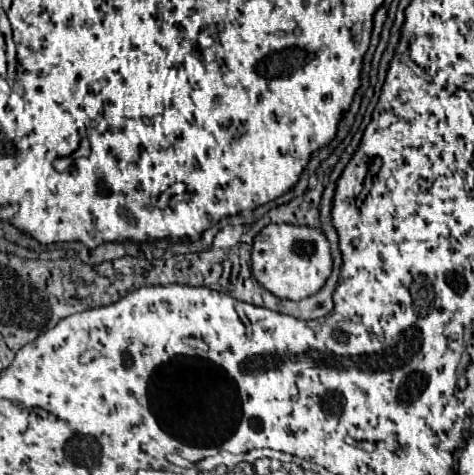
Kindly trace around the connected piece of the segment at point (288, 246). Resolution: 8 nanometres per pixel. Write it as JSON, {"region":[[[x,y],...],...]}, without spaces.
{"region":[[[266,225],[252,243],[252,275],[278,299],[300,301],[322,289],[332,269],[332,255],[328,239],[322,231],[300,225]]]}

